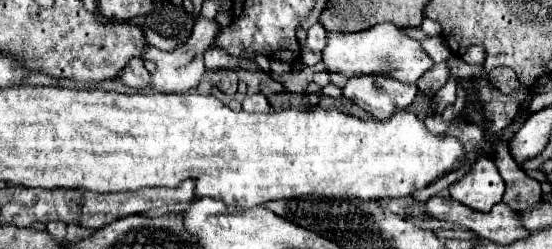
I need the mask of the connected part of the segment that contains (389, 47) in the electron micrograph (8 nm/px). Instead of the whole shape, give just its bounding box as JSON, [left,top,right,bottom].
[322,22,434,82]

